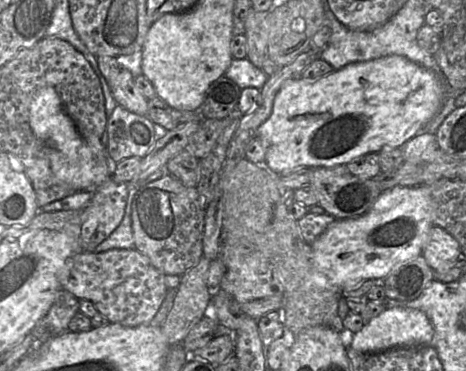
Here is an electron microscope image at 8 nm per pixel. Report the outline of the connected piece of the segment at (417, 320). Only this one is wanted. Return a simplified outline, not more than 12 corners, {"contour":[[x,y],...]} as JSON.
{"contour":[[386,309],[352,334],[349,347],[374,353],[431,345],[423,311]]}

